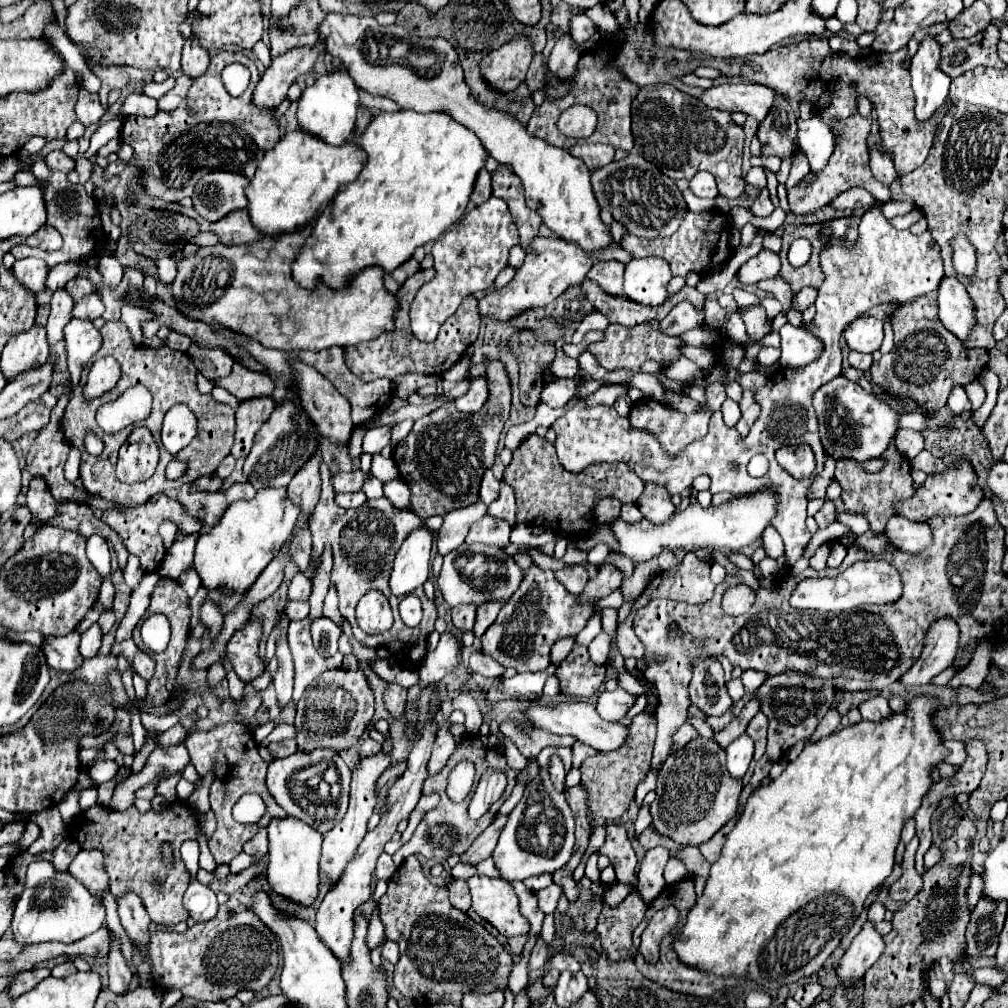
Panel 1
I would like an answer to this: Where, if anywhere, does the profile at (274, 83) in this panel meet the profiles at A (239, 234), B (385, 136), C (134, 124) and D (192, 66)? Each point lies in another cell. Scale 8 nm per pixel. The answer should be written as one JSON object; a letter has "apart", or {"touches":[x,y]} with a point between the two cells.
{"A":"apart","B":"apart","C":{"touches":[253,99]},"D":"apart"}

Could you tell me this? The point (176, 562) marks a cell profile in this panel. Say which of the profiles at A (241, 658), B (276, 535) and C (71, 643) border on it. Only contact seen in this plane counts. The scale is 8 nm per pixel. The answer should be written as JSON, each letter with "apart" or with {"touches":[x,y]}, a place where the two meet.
{"A":"apart","B":{"touches":[194,550]},"C":"apart"}

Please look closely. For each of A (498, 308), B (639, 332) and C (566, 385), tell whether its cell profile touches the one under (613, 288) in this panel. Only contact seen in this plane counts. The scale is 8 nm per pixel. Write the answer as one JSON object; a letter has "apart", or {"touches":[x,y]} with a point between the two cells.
{"A":{"touches":[588,270]},"B":"apart","C":"apart"}

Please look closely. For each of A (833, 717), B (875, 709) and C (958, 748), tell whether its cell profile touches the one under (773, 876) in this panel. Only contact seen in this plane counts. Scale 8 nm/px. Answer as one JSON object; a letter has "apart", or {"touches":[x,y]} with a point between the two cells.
{"A":{"touches":[827,735]},"B":{"touches":[877,721]},"C":{"touches":[946,750]}}

